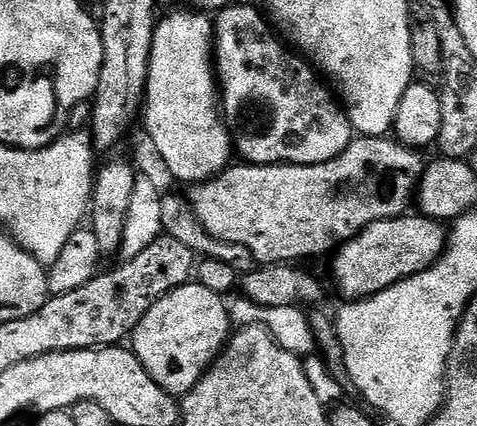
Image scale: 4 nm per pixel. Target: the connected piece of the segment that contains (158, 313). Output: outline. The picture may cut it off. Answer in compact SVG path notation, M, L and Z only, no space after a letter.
M188 282L165 294L147 311L129 344L141 366L145 366L149 378L170 396L182 398L211 367L232 332L228 301L220 293L205 290L205 286L197 282Z

